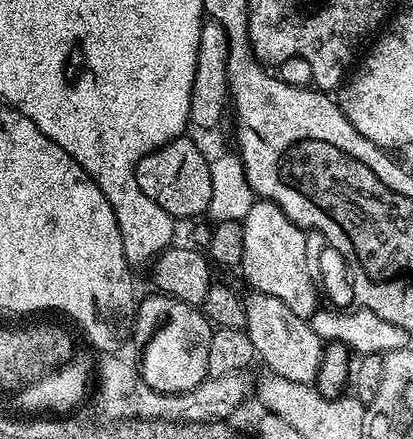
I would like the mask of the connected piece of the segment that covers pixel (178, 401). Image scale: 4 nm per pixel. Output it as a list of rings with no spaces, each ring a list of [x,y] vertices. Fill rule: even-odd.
[[[105,356],[100,359],[95,371],[95,392],[97,388],[97,406],[104,417],[109,420],[123,418],[144,418],[154,422],[215,422],[228,419],[241,406],[245,394],[244,377],[227,375],[223,377],[206,377],[199,387],[201,398],[196,393],[164,394],[155,392],[147,380],[143,380],[136,361],[121,366],[117,356]],[[105,358],[105,359],[103,359]]]

